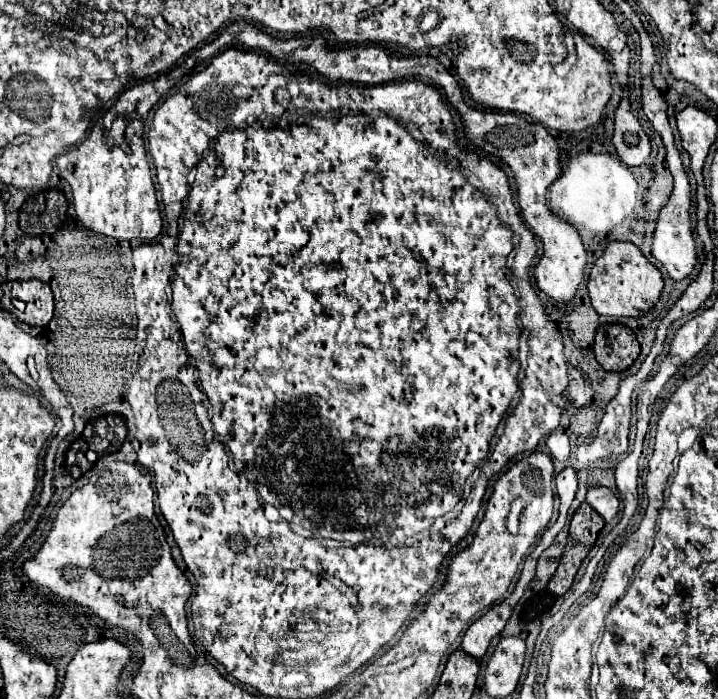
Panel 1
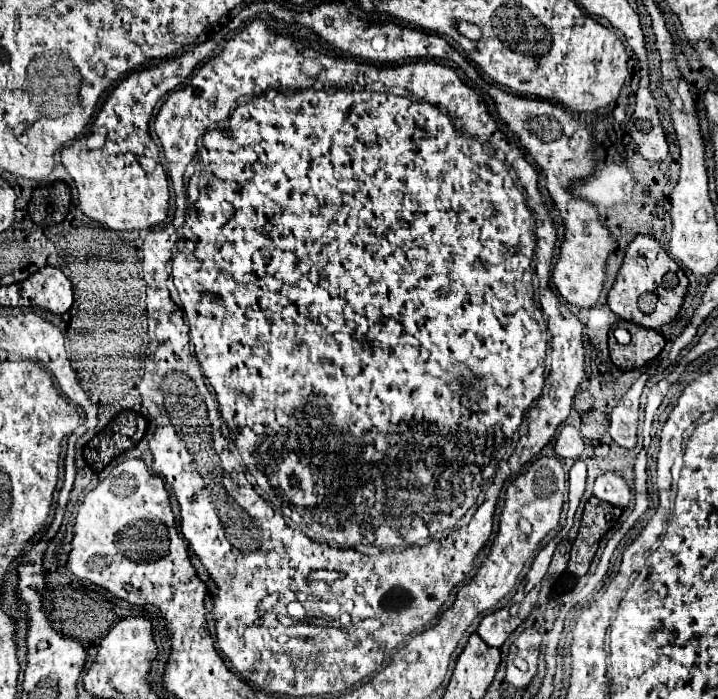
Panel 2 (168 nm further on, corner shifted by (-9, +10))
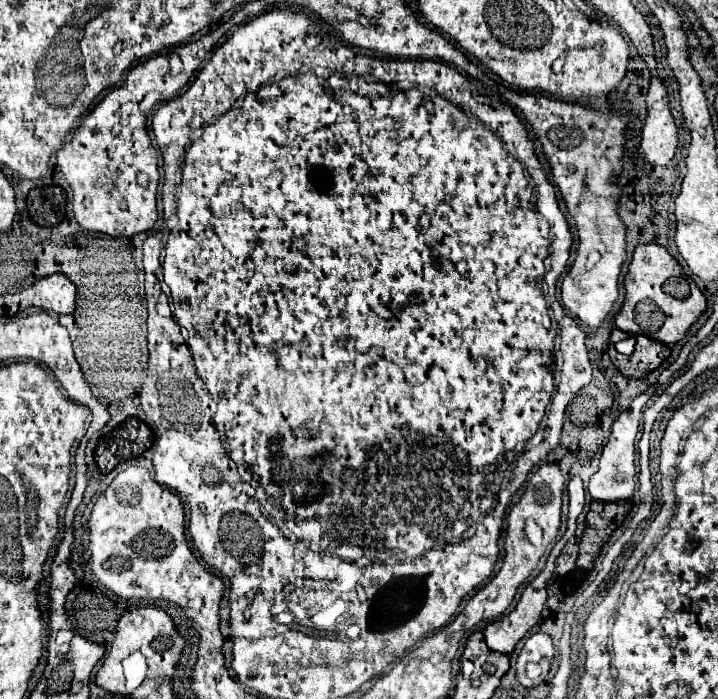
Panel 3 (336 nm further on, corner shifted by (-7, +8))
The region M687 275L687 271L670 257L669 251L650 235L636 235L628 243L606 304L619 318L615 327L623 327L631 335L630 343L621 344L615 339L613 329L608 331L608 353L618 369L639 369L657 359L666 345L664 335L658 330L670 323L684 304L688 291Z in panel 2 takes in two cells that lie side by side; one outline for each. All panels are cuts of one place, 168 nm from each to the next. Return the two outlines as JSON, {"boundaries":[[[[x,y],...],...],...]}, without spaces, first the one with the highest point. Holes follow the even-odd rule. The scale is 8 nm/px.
{"boundaries":[[[[639,234],[625,249],[621,268],[607,295],[612,314],[619,319],[659,330],[676,317],[688,291],[687,271],[670,257],[669,251],[650,235]]],[[[624,319],[617,320],[615,327],[623,327],[627,329],[631,335],[630,343],[621,344],[615,339],[613,329],[608,331],[608,353],[610,354],[611,361],[618,367],[618,369],[628,371],[649,365],[651,360],[655,358],[657,359],[663,347],[666,345],[664,335],[658,330],[648,329],[641,325],[624,321]]]]}

